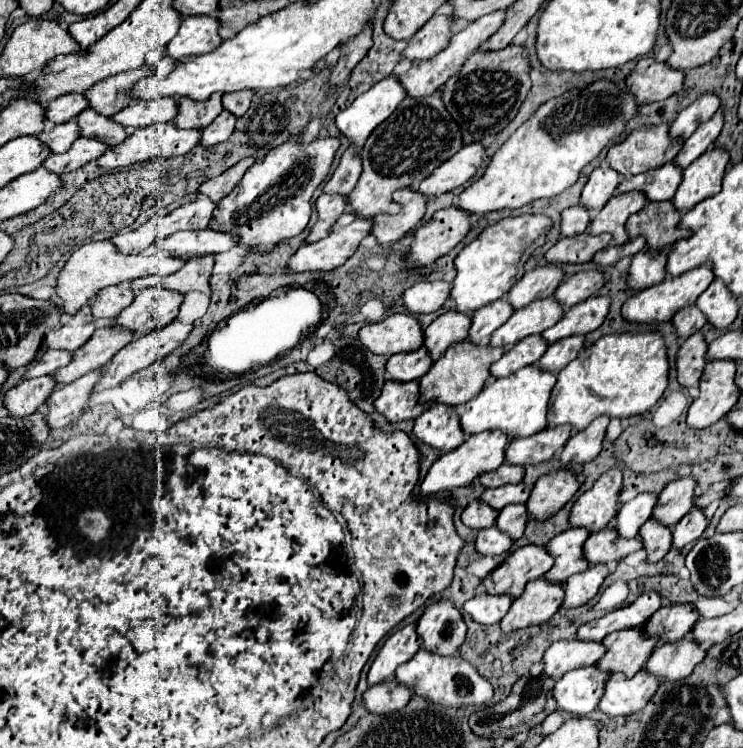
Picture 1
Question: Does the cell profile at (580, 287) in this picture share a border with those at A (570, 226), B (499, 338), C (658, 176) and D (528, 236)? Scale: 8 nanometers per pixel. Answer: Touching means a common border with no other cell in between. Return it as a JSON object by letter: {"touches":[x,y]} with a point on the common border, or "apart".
{"A":"apart","B":{"touches":[559,302]},"C":"apart","D":"apart"}

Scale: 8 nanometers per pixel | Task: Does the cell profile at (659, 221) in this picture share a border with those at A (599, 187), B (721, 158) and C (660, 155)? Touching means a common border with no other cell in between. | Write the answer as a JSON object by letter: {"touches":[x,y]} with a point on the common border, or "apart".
{"A":"apart","B":{"touches":[675,207]},"C":"apart"}

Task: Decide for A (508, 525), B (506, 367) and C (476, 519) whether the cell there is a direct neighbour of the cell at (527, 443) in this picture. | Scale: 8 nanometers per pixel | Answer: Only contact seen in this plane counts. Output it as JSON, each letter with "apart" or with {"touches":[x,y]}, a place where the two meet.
{"A":"apart","B":"apart","C":"apart"}

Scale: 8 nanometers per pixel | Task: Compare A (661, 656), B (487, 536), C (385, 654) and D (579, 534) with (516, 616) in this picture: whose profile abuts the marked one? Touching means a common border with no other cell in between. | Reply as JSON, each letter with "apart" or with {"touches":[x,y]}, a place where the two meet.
{"A":"apart","B":"apart","C":"apart","D":{"touches":[551,581]}}

